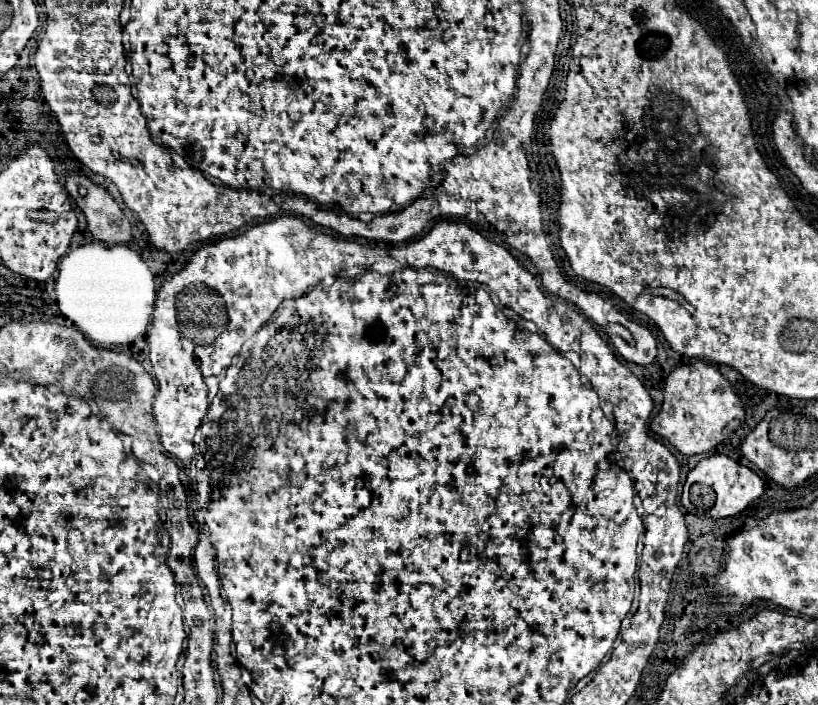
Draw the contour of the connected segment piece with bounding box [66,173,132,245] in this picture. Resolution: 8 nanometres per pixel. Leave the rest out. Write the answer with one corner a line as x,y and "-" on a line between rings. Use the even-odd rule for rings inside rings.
70,173
66,175
66,189
82,209
88,231
96,241
116,245
128,243
132,239
130,221
118,207
118,203
100,185
94,185
84,175

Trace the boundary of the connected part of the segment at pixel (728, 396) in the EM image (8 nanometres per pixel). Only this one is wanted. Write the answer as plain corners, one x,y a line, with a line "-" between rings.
694,361
676,367
664,385
664,403
660,413
652,419
650,429
668,439
684,455
706,453
716,449
746,421
746,411
740,397
734,393
728,379
720,371
704,361

